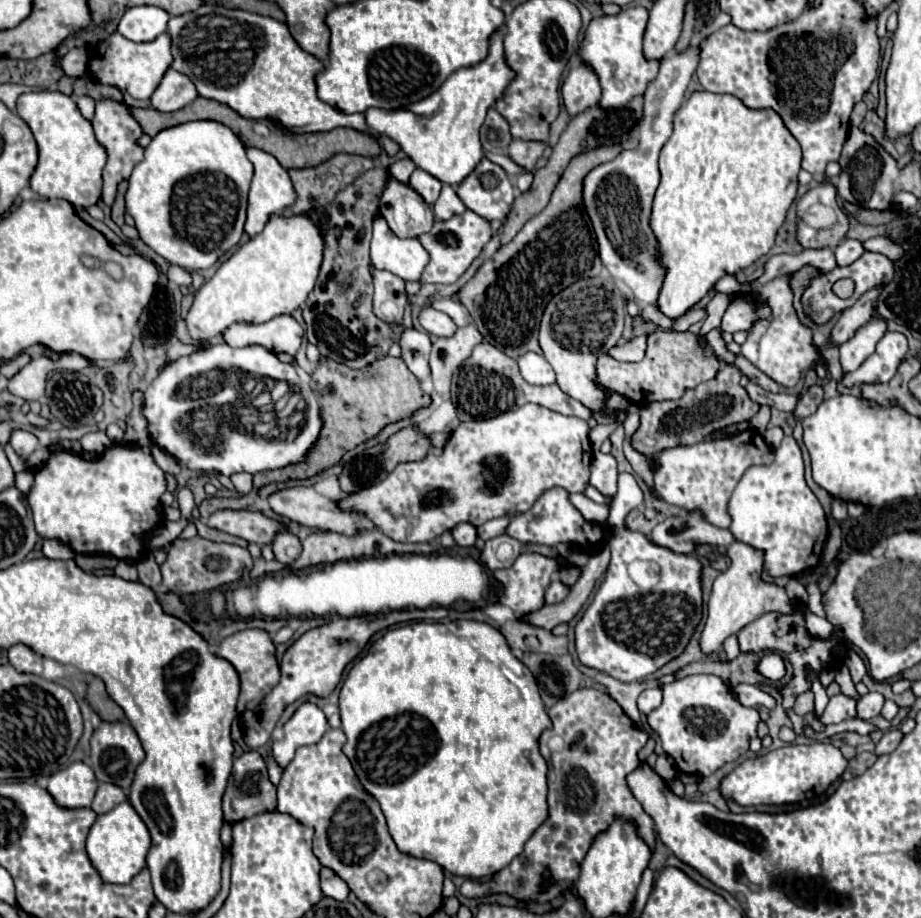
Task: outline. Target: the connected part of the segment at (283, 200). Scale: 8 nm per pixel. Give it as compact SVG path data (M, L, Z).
M254 147L246 149L246 153L248 153L250 163L254 165L254 179L252 179L250 193L248 193L248 217L246 217L244 231L250 237L254 237L264 229L264 225L272 213L280 213L284 207L292 205L294 189L292 189L292 181L288 177L288 171L270 153L266 153L262 149L254 149Z

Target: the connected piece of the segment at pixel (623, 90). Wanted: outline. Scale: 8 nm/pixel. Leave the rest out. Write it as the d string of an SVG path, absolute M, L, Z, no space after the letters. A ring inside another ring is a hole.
M630 7L616 17L594 17L584 33L584 41L578 47L578 59L586 63L600 79L602 97L598 101L600 109L612 109L616 105L626 105L636 95L644 93L648 83L656 77L660 61L648 61L642 51L642 37L648 23L648 11L644 7Z

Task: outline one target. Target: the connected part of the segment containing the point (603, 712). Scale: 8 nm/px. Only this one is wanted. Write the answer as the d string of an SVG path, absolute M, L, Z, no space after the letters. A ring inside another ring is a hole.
M578 689L576 693L562 697L548 709L548 717L552 719L552 729L542 733L540 751L552 767L552 773L548 773L550 815L530 837L524 851L508 867L498 871L490 883L480 885L470 879L464 881L460 893L466 897L508 893L522 901L552 901L564 887L578 879L580 863L594 835L604 831L612 823L614 815L636 821L640 837L650 847L654 845L654 823L626 785L626 775L640 765L636 753L648 741L648 733L642 733L622 707L608 693L598 689ZM554 735L562 739L562 749L558 753L548 749L548 741ZM544 869L550 869L556 885L552 885L546 893L540 893Z

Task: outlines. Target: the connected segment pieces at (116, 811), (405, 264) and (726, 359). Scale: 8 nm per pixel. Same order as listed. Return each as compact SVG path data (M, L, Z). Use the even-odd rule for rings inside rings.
M128 801L116 805L108 813L98 815L86 839L88 857L92 865L98 869L100 877L108 883L130 883L130 879L146 865L148 849L150 849L150 833Z
M382 217L374 219L370 259L378 269L386 269L404 281L418 281L424 265L428 265L428 253L420 241L396 237Z
M712 329L708 331L706 335L698 335L698 343L704 347L704 349L710 349L712 355L720 361L720 363L726 363L726 365L734 365L734 353L728 351L726 347L726 341L722 339L722 331L720 329Z

